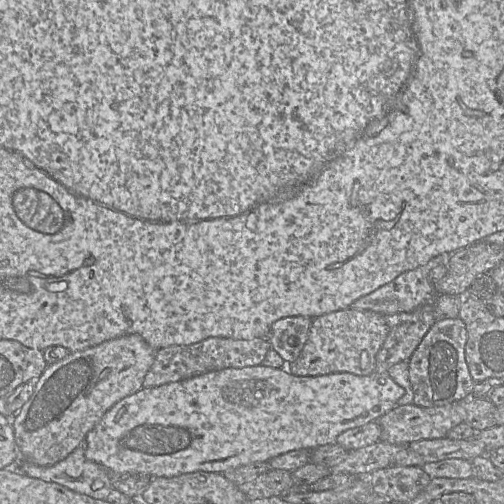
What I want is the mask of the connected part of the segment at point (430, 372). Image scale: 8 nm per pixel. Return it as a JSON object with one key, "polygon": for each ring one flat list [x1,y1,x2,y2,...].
{"polygon":[[459,317,440,319,431,326,408,359,413,404,421,407,445,406,470,398,475,381,466,362,466,341,466,326]]}

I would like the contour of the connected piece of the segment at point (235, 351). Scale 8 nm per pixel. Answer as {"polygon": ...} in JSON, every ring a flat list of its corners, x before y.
{"polygon":[[208,337,193,344,161,348,155,350,153,364,145,375,142,386,145,388,157,387,185,380,210,371,259,365,262,364,270,348,270,342,265,337,248,340]]}

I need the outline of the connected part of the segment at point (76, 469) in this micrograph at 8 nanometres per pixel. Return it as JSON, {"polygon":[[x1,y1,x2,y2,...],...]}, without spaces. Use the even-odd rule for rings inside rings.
{"polygon":[[84,445,51,466,38,466,19,460,24,475,60,484,77,493,106,500,113,488,115,475,102,464,88,460]]}

